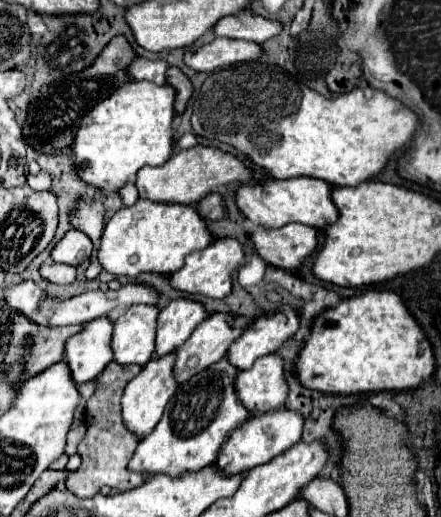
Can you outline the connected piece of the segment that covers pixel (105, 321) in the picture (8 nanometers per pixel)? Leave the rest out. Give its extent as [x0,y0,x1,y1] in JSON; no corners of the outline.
[64,316,114,382]

